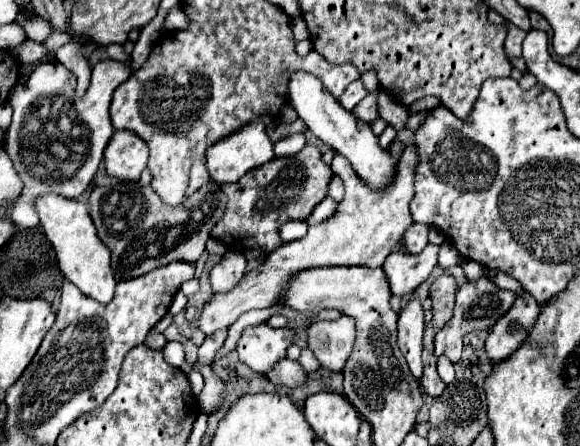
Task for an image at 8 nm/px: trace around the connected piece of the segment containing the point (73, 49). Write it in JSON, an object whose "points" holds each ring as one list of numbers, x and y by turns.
{"points":[[71,41,63,47,59,47,55,51,55,57,59,63,63,63,69,71,73,71,77,75,77,89,75,89,75,95,77,97,83,97,87,87,89,87,89,79,91,79,91,65,89,61,79,53,79,47,81,43,79,41]]}

